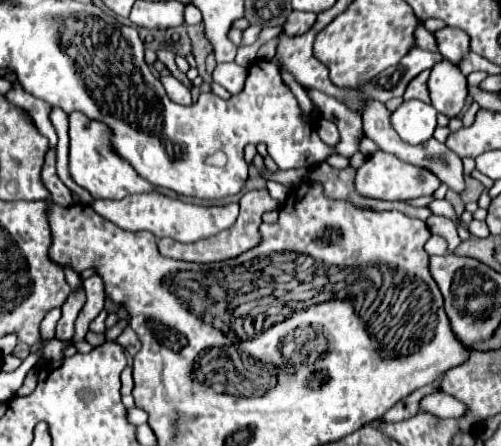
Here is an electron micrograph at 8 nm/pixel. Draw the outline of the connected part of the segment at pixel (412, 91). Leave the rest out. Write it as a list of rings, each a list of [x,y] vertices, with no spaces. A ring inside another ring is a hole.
[[[422,72],[418,74],[418,78],[414,78],[410,82],[410,86],[406,88],[406,94],[404,94],[404,100],[422,100],[426,104],[430,104],[430,96],[428,96],[428,72]]]

